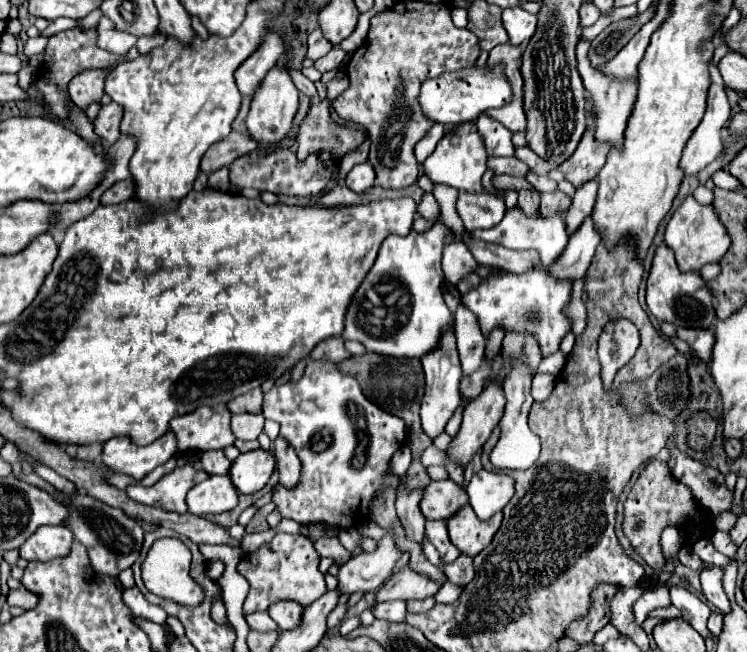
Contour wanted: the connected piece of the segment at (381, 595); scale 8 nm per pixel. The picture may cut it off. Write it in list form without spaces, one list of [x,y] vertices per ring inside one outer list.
[[[404,566],[388,582],[384,582],[384,586],[376,592],[376,602],[422,600],[422,598],[434,596],[438,590],[440,586],[436,586],[434,582],[428,582],[428,578],[420,578],[420,574]]]

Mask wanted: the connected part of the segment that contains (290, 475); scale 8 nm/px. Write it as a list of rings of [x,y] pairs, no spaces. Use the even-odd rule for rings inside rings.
[[[278,436],[274,440],[274,456],[276,456],[276,462],[278,462],[280,482],[288,488],[296,486],[296,482],[300,478],[300,460],[298,460],[294,448],[288,444],[286,438]]]

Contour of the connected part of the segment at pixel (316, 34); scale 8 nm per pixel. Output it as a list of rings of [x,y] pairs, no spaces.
[[[314,28],[312,34],[308,36],[308,44],[306,44],[306,48],[308,48],[308,50],[306,50],[306,58],[310,58],[310,60],[318,60],[318,58],[322,58],[324,54],[330,52],[332,44],[328,44],[328,40],[322,38],[320,28]]]

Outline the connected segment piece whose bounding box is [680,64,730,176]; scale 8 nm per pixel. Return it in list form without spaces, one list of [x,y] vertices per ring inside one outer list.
[[[710,64],[712,70],[712,86],[708,90],[708,104],[700,126],[694,130],[690,140],[684,146],[680,168],[686,176],[696,176],[702,168],[706,168],[712,160],[718,158],[722,150],[720,132],[722,126],[730,118],[730,104],[726,98],[726,88],[718,68]]]

